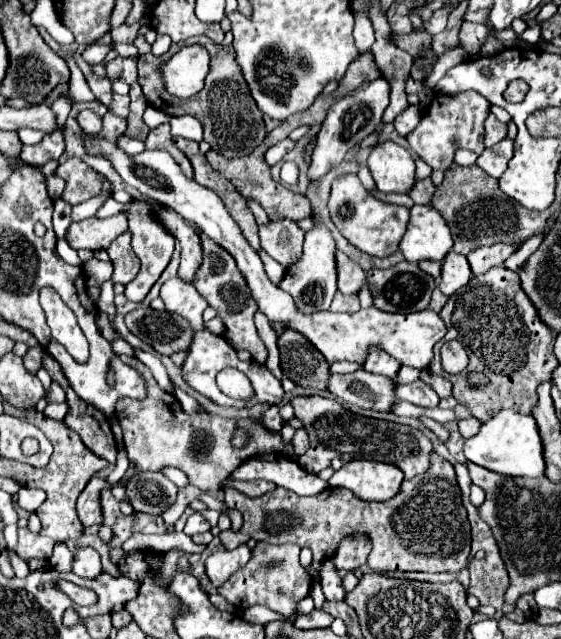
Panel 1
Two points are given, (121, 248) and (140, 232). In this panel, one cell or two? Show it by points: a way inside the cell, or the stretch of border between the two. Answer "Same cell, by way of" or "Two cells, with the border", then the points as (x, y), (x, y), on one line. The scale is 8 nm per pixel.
Two cells, with the border (125, 285), (134, 280), (140, 270), (140, 260), (131, 248), (131, 231), (128, 231)

